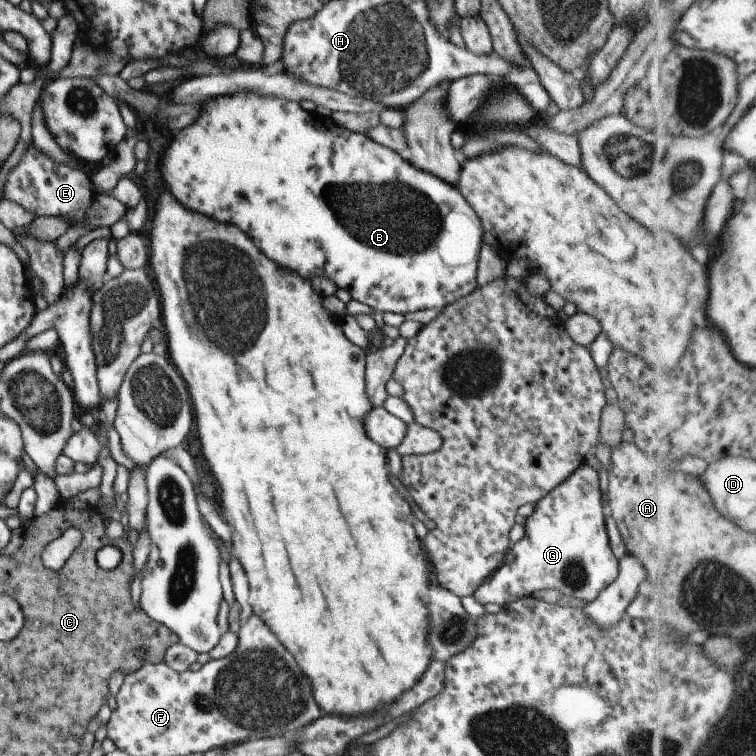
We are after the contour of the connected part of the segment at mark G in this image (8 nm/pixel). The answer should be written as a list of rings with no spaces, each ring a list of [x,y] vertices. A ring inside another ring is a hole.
[[[583,463],[562,484],[556,486],[535,504],[534,512],[526,519],[524,537],[511,546],[514,551],[514,562],[504,562],[491,578],[487,578],[476,588],[473,594],[476,601],[483,605],[487,602],[496,602],[504,607],[519,598],[552,589],[591,603],[599,591],[616,580],[619,573],[618,560],[610,549],[603,510],[604,502],[598,473]]]

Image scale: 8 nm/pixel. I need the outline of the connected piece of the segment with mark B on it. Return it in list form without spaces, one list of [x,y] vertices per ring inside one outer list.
[[[236,94],[236,96],[220,96],[210,102],[206,102],[202,116],[192,126],[180,130],[174,136],[174,142],[164,154],[164,168],[162,176],[164,182],[168,180],[170,192],[180,198],[184,206],[190,210],[196,210],[200,214],[212,216],[216,212],[216,220],[228,222],[238,226],[244,234],[250,234],[254,242],[258,242],[258,248],[264,250],[264,254],[278,262],[280,266],[286,266],[304,278],[310,276],[328,277],[339,289],[350,292],[354,300],[358,300],[374,308],[378,312],[391,312],[405,315],[407,312],[418,312],[428,308],[444,308],[466,295],[476,288],[476,272],[478,268],[479,254],[482,250],[482,236],[484,229],[482,221],[460,190],[452,186],[450,182],[440,180],[438,176],[430,172],[422,172],[410,164],[408,158],[403,158],[388,146],[378,144],[376,140],[368,138],[365,134],[355,133],[333,122],[329,113],[304,112],[296,102],[286,102],[282,98],[262,98],[256,94]]]

